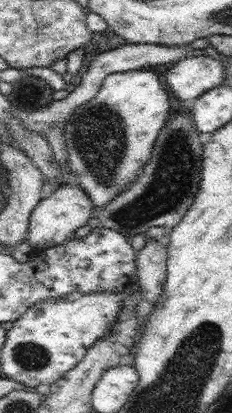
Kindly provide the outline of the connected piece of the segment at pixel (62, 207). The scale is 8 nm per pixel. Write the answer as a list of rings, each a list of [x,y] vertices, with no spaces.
[[[60,184],[58,190],[48,198],[41,199],[29,218],[27,242],[31,247],[46,249],[73,238],[78,228],[88,224],[95,205],[78,184]]]

